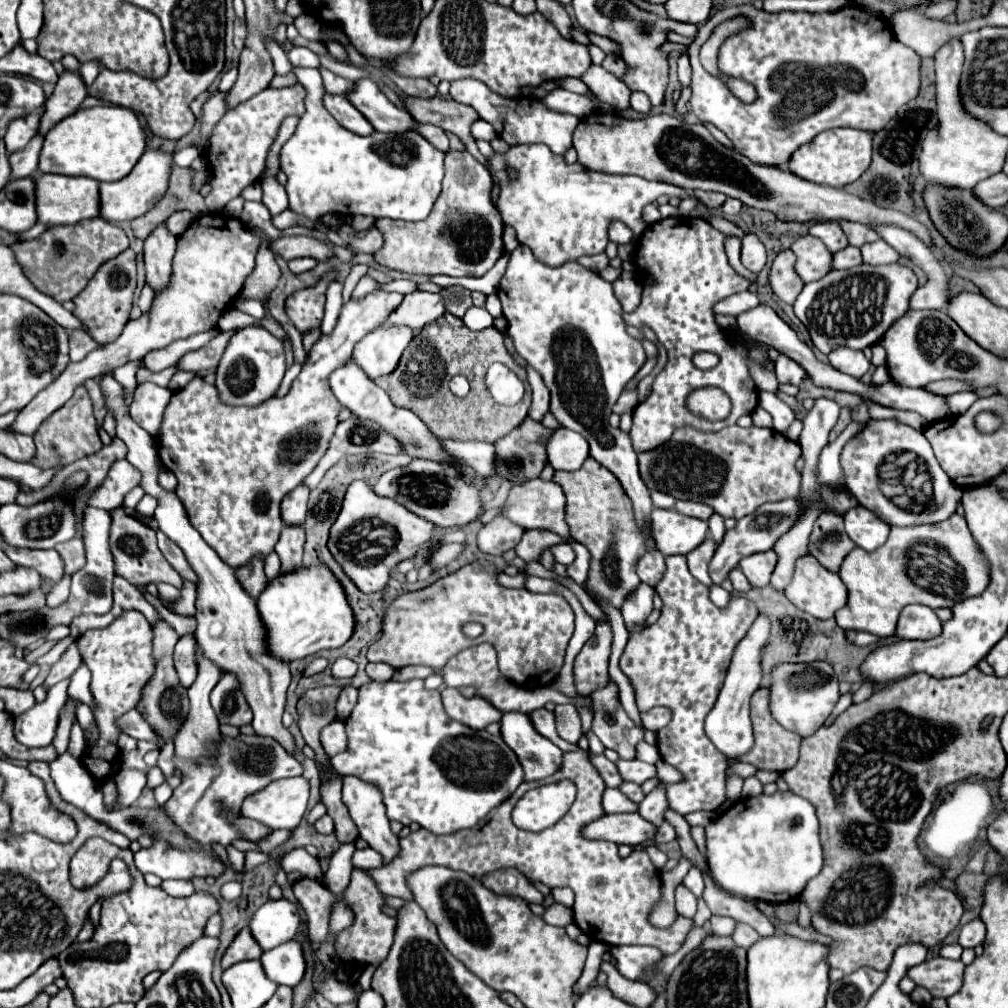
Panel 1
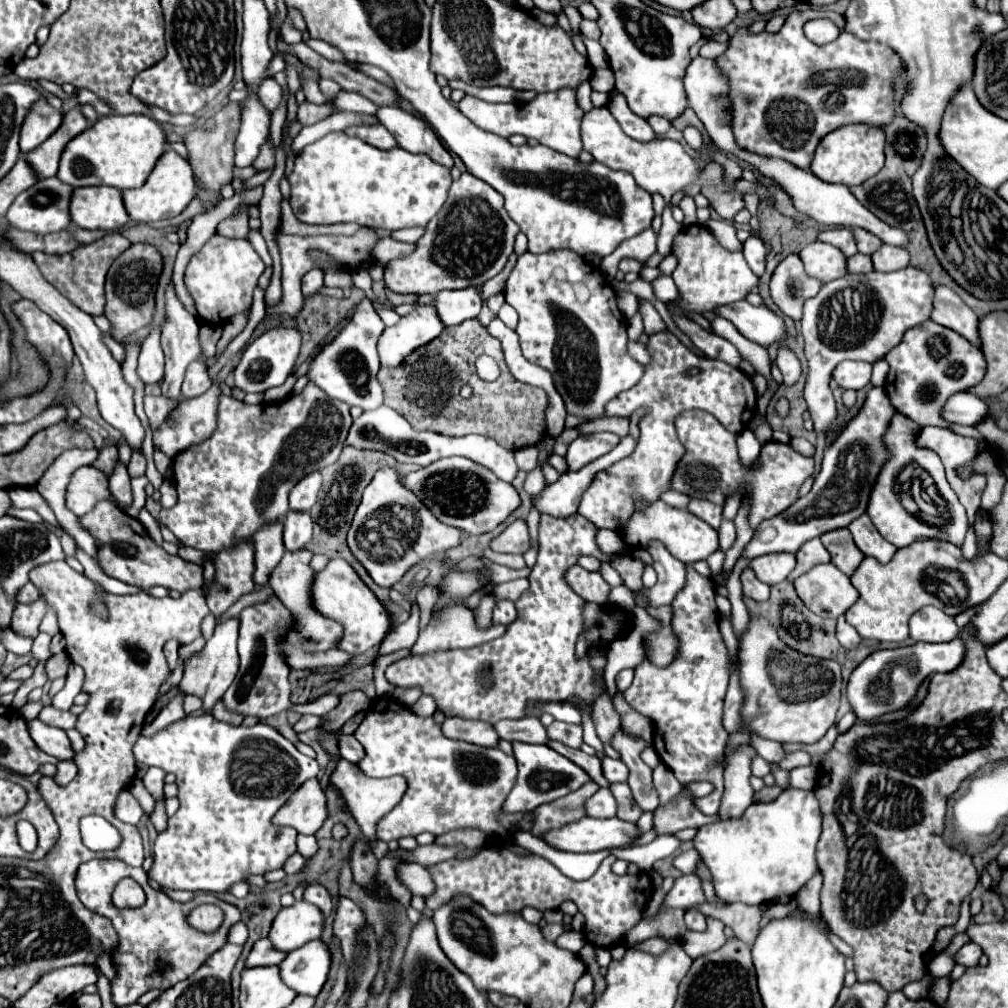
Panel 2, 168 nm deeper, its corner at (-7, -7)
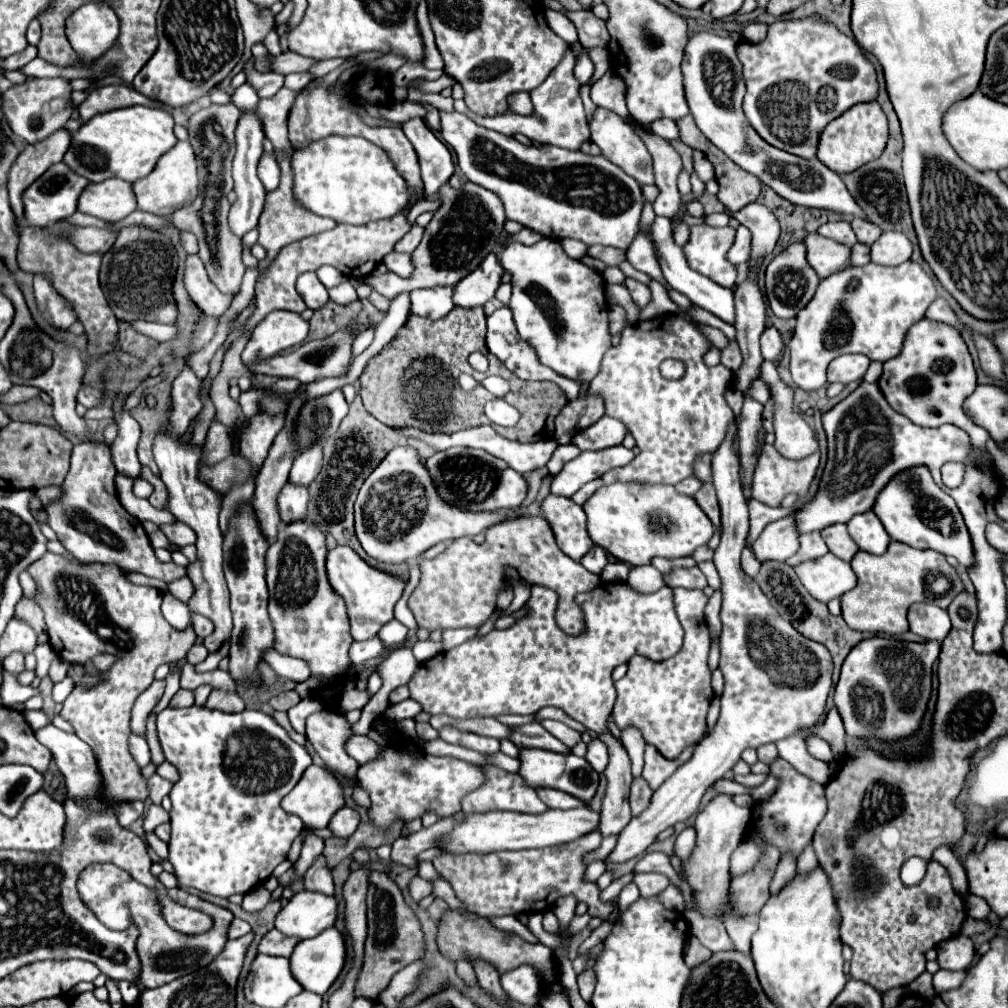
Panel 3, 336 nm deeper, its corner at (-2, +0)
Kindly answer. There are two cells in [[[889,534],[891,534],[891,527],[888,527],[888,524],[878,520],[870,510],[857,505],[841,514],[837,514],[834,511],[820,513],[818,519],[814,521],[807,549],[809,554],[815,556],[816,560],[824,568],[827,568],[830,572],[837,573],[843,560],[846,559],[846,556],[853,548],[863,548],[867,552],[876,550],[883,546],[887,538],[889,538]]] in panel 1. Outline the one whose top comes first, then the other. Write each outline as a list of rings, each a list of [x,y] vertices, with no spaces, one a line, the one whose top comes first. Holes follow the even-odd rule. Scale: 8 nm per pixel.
[[[853,506],[841,513],[841,516],[847,536],[856,547],[863,548],[867,552],[883,546],[891,534],[891,527],[882,523],[882,520],[878,520],[874,513],[863,506]]]
[[[834,511],[820,513],[814,521],[807,547],[809,554],[830,570],[837,573],[848,553],[856,547],[845,532],[843,517]]]

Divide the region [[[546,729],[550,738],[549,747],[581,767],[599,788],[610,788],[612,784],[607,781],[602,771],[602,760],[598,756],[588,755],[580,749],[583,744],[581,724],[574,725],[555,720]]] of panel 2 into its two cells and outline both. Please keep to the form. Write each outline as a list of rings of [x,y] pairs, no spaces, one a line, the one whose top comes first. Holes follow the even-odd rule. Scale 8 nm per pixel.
[[[553,721],[546,727],[550,740],[564,743],[572,749],[581,748],[583,744],[583,728],[580,724],[568,724],[563,721]]]
[[[550,740],[548,742],[549,747],[552,747],[554,751],[567,757],[570,761],[578,765],[589,775],[590,780],[597,783],[599,788],[610,788],[612,785],[605,778],[605,774],[602,771],[602,760],[598,756],[588,755],[581,751],[581,749],[572,749],[571,747],[565,746],[564,743]]]

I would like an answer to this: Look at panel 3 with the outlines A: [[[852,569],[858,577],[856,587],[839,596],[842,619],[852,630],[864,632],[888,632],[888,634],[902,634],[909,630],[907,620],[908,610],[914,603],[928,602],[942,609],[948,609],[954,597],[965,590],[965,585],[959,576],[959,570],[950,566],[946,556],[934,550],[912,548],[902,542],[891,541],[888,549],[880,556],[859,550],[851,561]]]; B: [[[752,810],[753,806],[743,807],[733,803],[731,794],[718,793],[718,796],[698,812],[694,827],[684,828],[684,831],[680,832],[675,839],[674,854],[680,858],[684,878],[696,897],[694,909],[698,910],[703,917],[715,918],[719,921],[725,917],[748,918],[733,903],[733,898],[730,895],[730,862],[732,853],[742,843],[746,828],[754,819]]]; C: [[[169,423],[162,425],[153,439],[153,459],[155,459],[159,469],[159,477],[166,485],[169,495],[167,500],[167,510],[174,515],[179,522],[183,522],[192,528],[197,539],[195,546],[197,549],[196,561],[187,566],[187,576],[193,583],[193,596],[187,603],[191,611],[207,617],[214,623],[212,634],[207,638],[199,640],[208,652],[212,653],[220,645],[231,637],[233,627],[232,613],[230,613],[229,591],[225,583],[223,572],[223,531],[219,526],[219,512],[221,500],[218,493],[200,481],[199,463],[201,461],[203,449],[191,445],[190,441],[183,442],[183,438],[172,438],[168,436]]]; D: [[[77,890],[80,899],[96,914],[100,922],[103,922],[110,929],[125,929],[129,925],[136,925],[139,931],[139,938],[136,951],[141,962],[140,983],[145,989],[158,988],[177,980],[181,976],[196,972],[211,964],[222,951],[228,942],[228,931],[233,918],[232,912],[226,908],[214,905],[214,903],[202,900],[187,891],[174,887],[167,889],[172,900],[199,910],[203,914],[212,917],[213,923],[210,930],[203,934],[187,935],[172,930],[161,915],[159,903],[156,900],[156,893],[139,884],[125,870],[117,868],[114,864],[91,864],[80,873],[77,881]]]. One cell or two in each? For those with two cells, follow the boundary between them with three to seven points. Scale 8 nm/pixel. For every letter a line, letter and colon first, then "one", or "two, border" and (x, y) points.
A: one
B: two, border (694, 827), (695, 843), (689, 855), (681, 860)
C: one
D: one

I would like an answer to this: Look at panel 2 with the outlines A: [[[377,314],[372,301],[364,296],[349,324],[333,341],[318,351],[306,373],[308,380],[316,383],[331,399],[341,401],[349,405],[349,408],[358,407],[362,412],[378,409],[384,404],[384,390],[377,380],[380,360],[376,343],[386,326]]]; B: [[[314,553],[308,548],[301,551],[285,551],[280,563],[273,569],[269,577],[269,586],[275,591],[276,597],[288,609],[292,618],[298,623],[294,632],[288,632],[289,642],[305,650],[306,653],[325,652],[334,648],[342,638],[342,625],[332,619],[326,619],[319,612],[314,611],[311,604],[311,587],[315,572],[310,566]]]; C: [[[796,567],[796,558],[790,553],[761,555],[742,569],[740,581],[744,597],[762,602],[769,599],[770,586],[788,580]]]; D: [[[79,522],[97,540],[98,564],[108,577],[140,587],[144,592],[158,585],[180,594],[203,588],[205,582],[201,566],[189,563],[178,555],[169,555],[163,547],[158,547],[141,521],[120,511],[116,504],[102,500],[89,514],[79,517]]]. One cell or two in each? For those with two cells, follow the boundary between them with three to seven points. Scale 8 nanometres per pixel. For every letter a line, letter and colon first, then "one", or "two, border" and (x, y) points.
A: one
B: one
C: two, border (748, 565), (761, 581), (770, 585)
D: one

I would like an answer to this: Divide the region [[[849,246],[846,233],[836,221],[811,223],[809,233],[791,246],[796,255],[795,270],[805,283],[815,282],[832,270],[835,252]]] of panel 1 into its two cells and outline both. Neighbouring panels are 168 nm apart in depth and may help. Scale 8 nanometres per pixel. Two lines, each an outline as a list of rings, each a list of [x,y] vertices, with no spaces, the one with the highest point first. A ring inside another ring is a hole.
[[[836,221],[811,223],[809,225],[809,234],[822,240],[826,248],[832,252],[832,255],[849,246],[846,233],[843,232],[841,225]]]
[[[807,233],[791,246],[796,255],[795,270],[805,283],[815,282],[832,270],[833,255],[824,242]]]

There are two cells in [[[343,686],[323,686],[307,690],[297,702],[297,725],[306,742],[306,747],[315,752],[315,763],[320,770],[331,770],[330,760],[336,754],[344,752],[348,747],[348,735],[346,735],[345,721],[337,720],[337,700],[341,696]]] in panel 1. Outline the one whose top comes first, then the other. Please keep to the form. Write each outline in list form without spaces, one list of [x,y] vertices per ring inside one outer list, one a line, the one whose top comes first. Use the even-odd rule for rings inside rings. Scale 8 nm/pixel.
[[[323,686],[307,690],[297,702],[297,725],[306,742],[306,747],[315,752],[315,763],[320,770],[331,770],[328,754],[322,747],[320,740],[321,731],[328,724],[337,720],[337,700],[341,696],[343,686]]]
[[[334,720],[321,731],[320,740],[326,754],[331,759],[336,754],[344,752],[348,747],[348,735],[346,735],[345,721]]]

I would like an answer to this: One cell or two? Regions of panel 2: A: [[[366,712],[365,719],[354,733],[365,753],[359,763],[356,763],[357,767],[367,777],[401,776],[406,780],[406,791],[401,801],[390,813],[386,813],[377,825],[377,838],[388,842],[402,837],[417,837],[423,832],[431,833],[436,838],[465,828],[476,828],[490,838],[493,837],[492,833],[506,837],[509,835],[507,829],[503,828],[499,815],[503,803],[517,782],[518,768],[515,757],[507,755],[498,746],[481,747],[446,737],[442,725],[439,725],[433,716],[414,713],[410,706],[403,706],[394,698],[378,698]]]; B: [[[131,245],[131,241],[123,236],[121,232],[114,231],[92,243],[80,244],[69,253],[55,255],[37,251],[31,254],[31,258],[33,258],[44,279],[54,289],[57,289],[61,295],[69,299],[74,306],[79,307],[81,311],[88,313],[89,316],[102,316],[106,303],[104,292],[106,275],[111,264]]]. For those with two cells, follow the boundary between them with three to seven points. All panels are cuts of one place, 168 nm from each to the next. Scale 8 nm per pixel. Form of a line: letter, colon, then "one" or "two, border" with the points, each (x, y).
A: one
B: one

